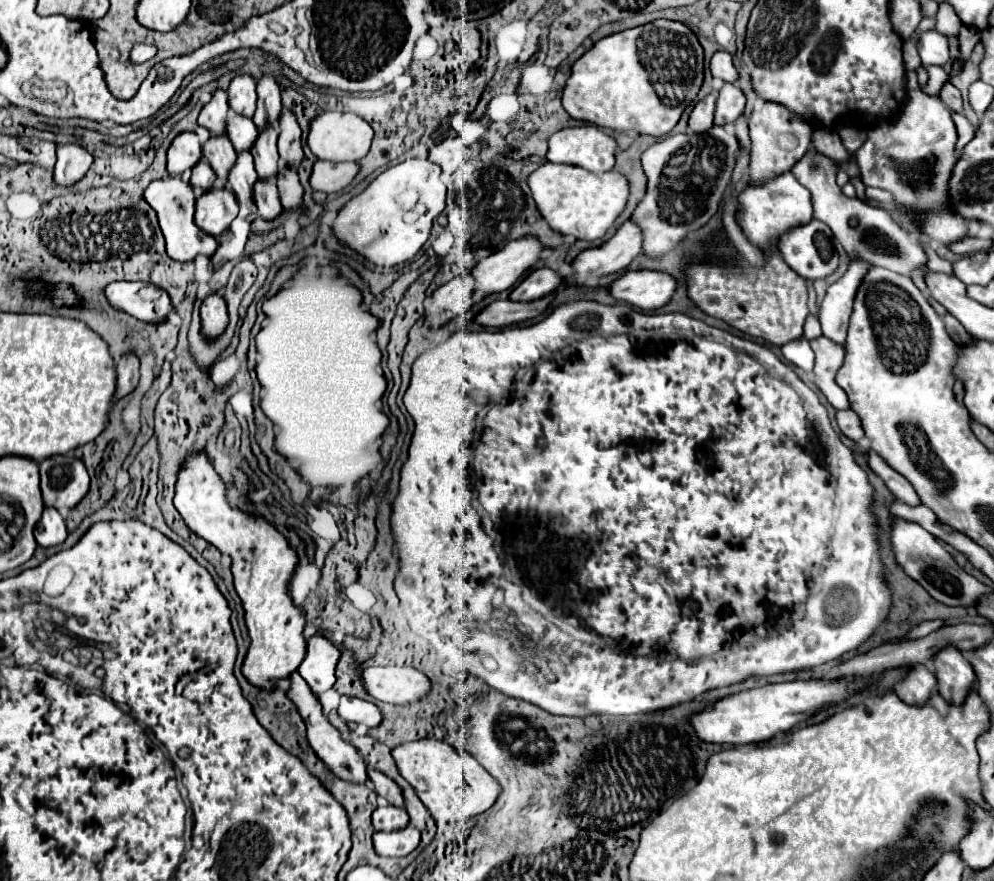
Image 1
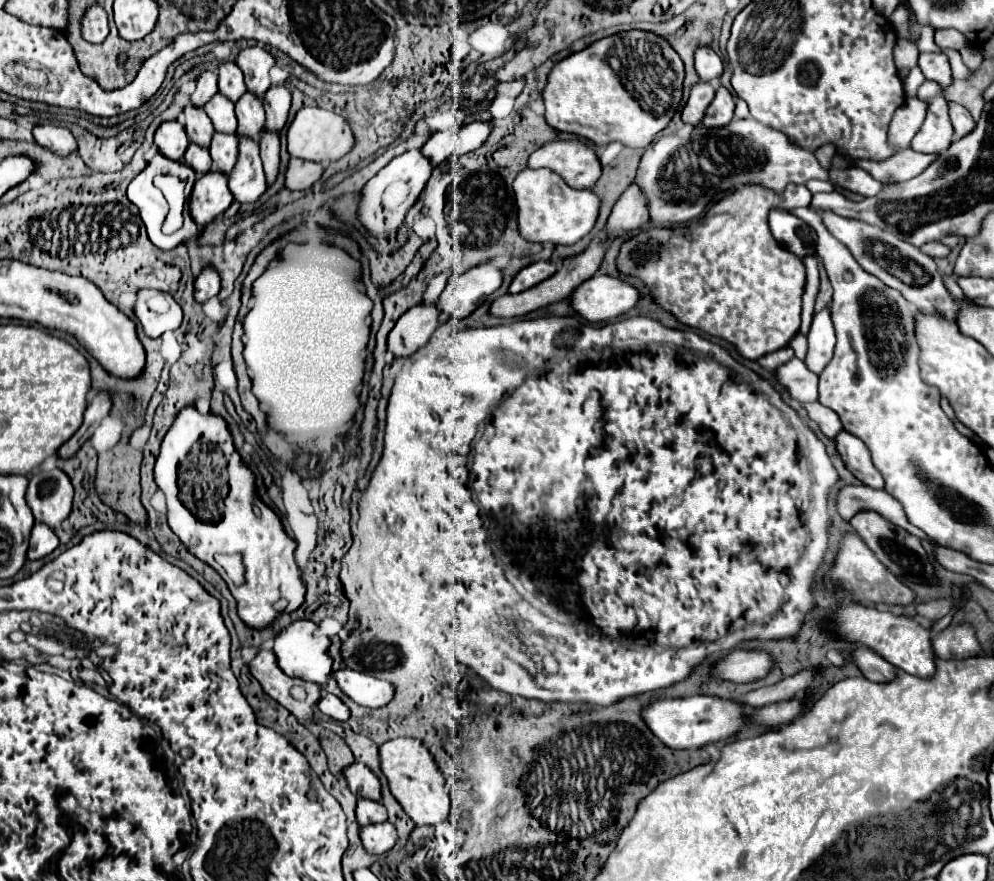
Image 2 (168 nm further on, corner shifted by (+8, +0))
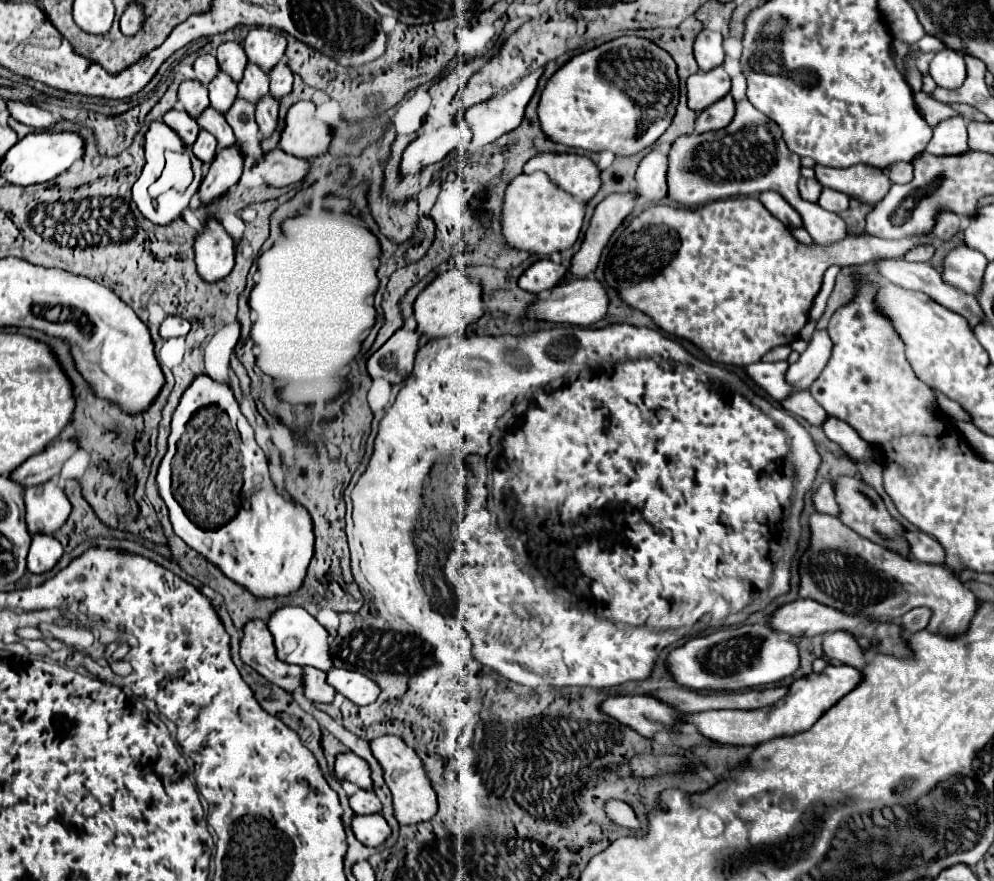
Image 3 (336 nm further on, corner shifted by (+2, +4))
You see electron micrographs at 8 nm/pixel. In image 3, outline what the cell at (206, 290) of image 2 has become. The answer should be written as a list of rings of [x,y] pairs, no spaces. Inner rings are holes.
[[[209,216],[193,244],[197,272],[205,282],[217,282],[233,270],[233,246],[235,242],[223,224]]]

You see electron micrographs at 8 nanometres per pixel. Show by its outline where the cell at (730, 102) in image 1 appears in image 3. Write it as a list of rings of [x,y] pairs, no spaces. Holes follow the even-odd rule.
[[[727,94],[725,98],[715,102],[713,106],[699,112],[699,116],[695,120],[695,132],[703,134],[709,130],[721,130],[733,120],[733,116],[735,116],[735,102]]]

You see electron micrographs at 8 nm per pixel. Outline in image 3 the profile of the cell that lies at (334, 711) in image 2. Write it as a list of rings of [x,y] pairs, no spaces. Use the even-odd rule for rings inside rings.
[[[303,666],[303,692],[311,702],[333,702],[335,696],[335,690],[325,682],[325,672],[311,666]]]

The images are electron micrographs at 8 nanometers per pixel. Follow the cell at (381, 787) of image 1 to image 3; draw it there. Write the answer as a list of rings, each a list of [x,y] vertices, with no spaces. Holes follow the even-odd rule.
[[[353,752],[337,754],[337,760],[335,760],[335,776],[339,780],[349,780],[349,782],[357,784],[363,790],[371,790],[373,788],[369,764],[363,758],[359,758],[357,754],[353,754]]]

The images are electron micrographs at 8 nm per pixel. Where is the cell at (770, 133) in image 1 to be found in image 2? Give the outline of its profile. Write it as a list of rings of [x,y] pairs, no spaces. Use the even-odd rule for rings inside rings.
[[[745,184],[715,202],[703,218],[689,226],[643,230],[621,246],[619,270],[641,278],[655,296],[655,302],[675,314],[687,326],[731,342],[745,358],[757,360],[791,342],[801,326],[801,294],[805,266],[793,254],[781,250],[769,232],[769,212],[777,194],[761,184]]]

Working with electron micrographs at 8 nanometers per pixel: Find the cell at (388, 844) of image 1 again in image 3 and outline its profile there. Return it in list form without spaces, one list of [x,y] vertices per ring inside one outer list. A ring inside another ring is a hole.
[[[365,814],[365,816],[353,816],[351,822],[355,838],[365,846],[381,846],[389,834],[391,828],[387,826],[385,818],[381,814]]]

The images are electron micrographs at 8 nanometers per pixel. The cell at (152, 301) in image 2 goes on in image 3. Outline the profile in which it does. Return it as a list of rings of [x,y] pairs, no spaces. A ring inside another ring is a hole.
[[[167,316],[159,328],[159,334],[163,340],[169,340],[169,338],[177,338],[177,336],[187,336],[189,332],[189,324],[185,318],[179,318],[179,316]]]

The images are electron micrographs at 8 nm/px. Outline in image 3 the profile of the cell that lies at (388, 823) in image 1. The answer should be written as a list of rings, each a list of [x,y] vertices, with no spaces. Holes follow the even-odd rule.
[[[357,790],[349,798],[349,806],[355,814],[377,814],[381,812],[381,800],[371,790]]]

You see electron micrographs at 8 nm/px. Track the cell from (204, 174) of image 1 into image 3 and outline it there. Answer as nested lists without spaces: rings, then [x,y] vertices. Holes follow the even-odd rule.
[[[201,130],[197,142],[193,144],[193,154],[195,154],[201,162],[209,164],[209,162],[215,158],[215,154],[217,154],[217,140],[215,140],[209,132]]]

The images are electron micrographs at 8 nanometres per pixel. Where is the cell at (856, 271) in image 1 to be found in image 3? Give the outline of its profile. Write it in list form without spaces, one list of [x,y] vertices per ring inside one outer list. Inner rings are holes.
[[[817,330],[809,342],[809,348],[799,356],[795,364],[791,364],[785,372],[785,380],[793,386],[793,390],[807,390],[817,376],[821,374],[823,366],[829,362],[831,354],[831,338],[825,330]]]

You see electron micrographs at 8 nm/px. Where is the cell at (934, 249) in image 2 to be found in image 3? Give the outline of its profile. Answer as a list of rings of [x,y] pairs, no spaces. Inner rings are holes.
[[[917,246],[917,248],[909,250],[903,258],[909,262],[927,262],[933,256],[933,250],[935,250],[935,246]]]

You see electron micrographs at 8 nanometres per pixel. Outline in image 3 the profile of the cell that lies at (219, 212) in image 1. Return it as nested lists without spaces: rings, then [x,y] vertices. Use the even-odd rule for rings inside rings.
[[[239,144],[223,148],[217,152],[213,162],[209,164],[209,172],[201,182],[201,202],[213,202],[223,192],[227,192],[243,174],[245,156],[239,150]]]

